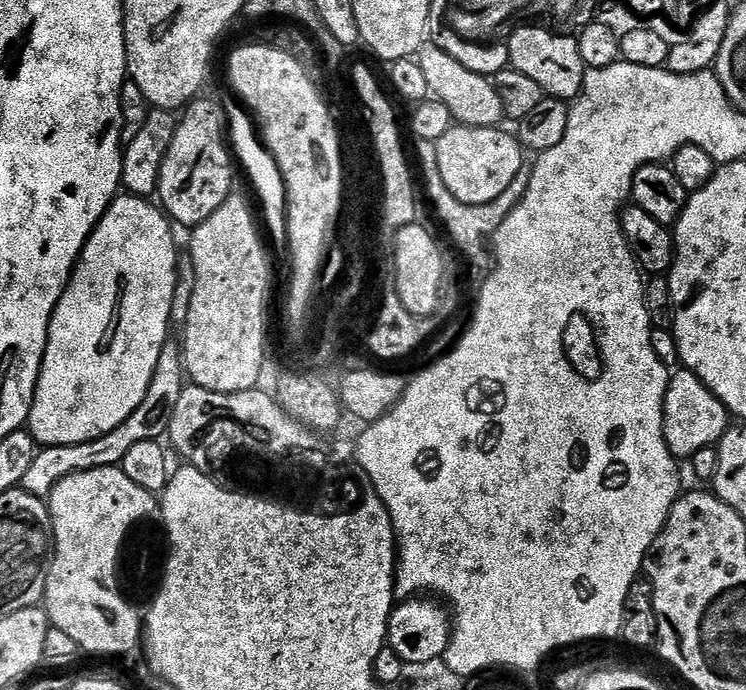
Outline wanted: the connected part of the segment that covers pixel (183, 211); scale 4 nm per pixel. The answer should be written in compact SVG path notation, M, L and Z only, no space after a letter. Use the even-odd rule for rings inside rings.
M197 98L183 109L184 117L179 117L160 171L159 203L177 225L185 224L188 230L195 230L199 224L206 222L206 218L217 212L234 192L234 156L226 139L226 124L223 119L220 121L215 102L204 99Z

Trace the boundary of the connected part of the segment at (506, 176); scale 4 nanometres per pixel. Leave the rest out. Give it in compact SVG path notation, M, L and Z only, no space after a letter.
M453 126L442 138L438 138L436 145L435 163L438 174L450 190L454 198L463 204L485 204L494 202L518 173L525 171L525 149L519 139L508 132L503 132L503 127L470 128L467 126Z

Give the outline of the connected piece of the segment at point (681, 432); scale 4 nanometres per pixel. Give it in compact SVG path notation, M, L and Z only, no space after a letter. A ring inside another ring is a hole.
M687 370L671 373L664 399L664 437L668 448L677 458L690 458L698 450L719 445L720 439L730 427L730 413L721 400Z

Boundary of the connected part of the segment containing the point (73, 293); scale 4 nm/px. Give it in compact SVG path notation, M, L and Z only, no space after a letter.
M131 194L117 195L116 199L112 201L112 205L104 211L104 217L96 224L96 229L90 234L84 247L84 253L80 255L80 261L76 263L76 269L72 271L72 276L68 279L66 290L52 315L44 361L40 367L40 377L36 383L36 393L32 399L32 409L26 425L27 431L32 433L37 445L46 448L61 448L62 446L85 444L91 440L100 440L106 434L118 430L118 426L125 424L134 414L134 410L138 410L138 406L142 406L142 398L146 398L146 394L150 390L150 382L154 378L158 358L162 354L165 344L170 340L168 332L170 333L172 328L174 286L178 275L176 240L172 237L173 225L170 223L169 217L155 203L153 203L154 205L152 203L151 199Z

